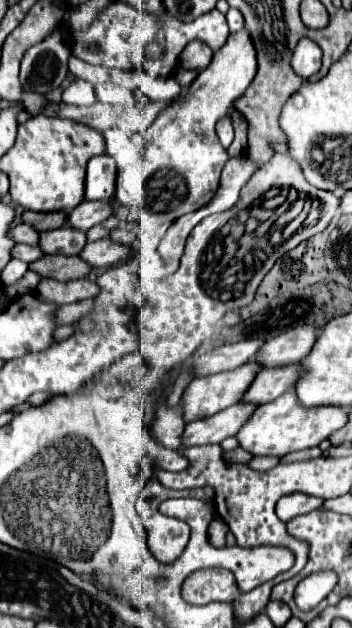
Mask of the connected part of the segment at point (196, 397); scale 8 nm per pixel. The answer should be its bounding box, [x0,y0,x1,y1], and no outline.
[181,361,263,423]

